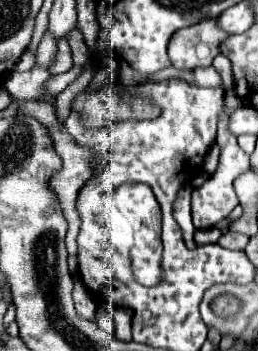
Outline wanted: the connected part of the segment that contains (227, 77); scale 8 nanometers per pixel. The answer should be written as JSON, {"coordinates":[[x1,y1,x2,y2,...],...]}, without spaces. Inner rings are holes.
{"coordinates":[[217,55,215,57,215,61,213,61,213,67,221,73,221,77,223,77,223,87,229,91,229,89,233,89,235,87,235,83,233,83,233,71,231,71,231,61,225,57,225,55]]}

